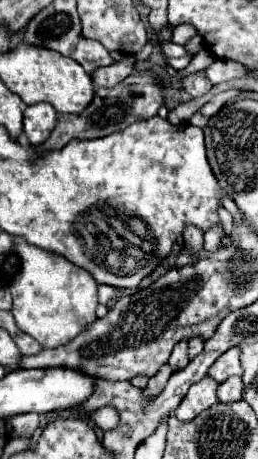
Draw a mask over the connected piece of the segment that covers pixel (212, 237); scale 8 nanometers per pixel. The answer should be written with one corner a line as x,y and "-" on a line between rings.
220,223
214,225
214,227
210,227
210,229
204,233
204,249
210,251
210,253
214,253
214,251
220,247
222,237
224,237
224,229
222,229

